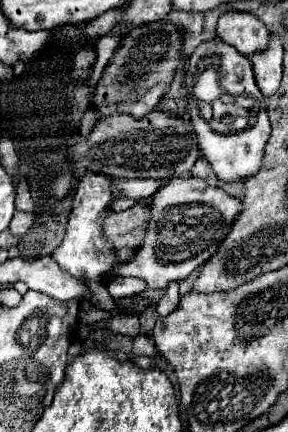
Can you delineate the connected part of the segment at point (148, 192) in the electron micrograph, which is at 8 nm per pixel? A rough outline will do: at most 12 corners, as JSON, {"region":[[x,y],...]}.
{"region":[[114,180],[114,194],[150,198],[160,180]]}

